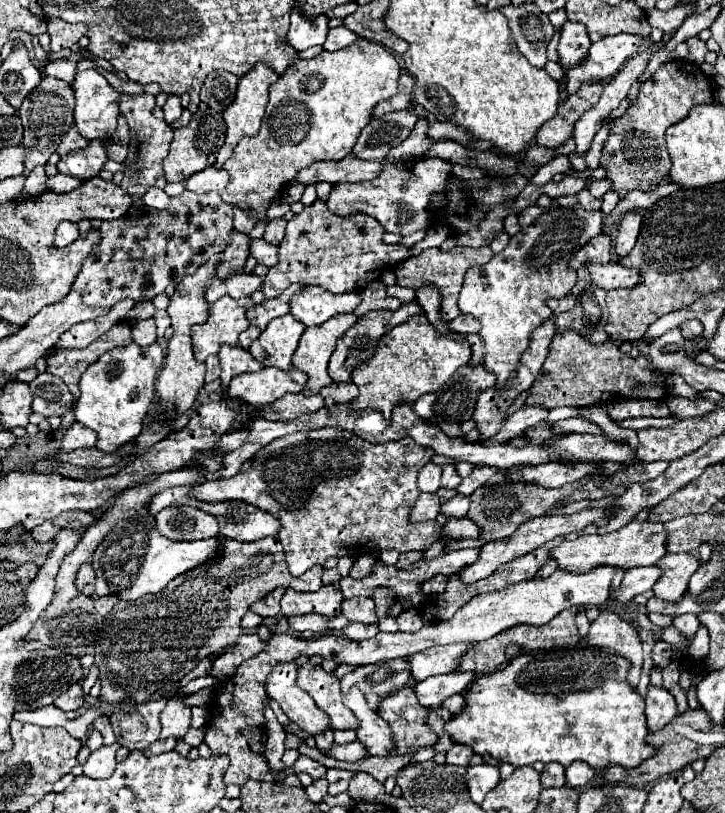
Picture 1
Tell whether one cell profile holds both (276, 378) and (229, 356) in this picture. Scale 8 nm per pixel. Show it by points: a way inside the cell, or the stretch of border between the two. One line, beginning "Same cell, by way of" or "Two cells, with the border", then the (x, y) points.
Two cells, with the border (250, 408), (249, 404), (244, 400), (227, 396), (227, 392), (234, 377), (242, 373), (262, 370), (263, 366)

